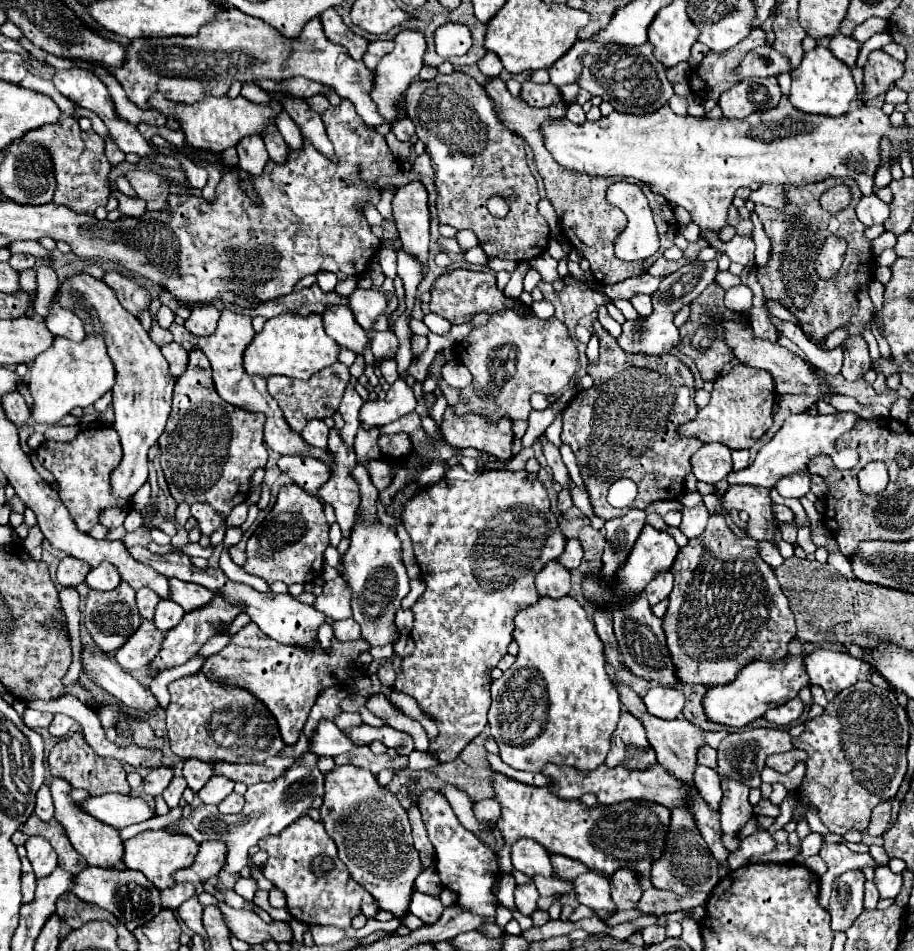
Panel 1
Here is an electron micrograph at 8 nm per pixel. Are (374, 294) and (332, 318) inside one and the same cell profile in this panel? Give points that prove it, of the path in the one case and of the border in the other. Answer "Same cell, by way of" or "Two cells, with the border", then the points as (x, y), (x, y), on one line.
Two cells, with the border (349, 306), (351, 308), (351, 311), (353, 312), (353, 315), (355, 316), (355, 321), (359, 323), (359, 325), (365, 331), (368, 331), (370, 334)

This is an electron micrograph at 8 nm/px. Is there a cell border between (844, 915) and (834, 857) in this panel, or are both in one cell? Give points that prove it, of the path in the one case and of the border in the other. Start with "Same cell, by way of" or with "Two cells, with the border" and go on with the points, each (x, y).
Two cells, with the border (828, 910), (831, 893), (833, 893), (833, 885), (835, 885), (837, 877), (850, 870), (861, 870)

